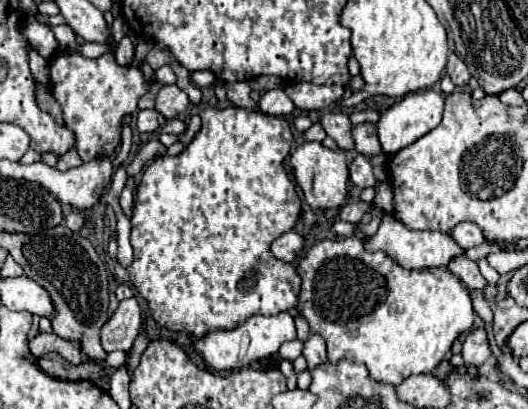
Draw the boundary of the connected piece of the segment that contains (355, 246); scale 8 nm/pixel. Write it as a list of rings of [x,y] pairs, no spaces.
[[[342,237],[334,241],[318,241],[296,259],[296,273],[302,279],[298,295],[298,313],[308,321],[310,331],[324,337],[328,345],[328,361],[352,359],[364,363],[370,377],[380,383],[400,385],[406,377],[432,373],[452,343],[472,329],[474,309],[468,289],[448,269],[432,267],[408,271],[400,267],[384,251],[368,251],[364,237]]]

